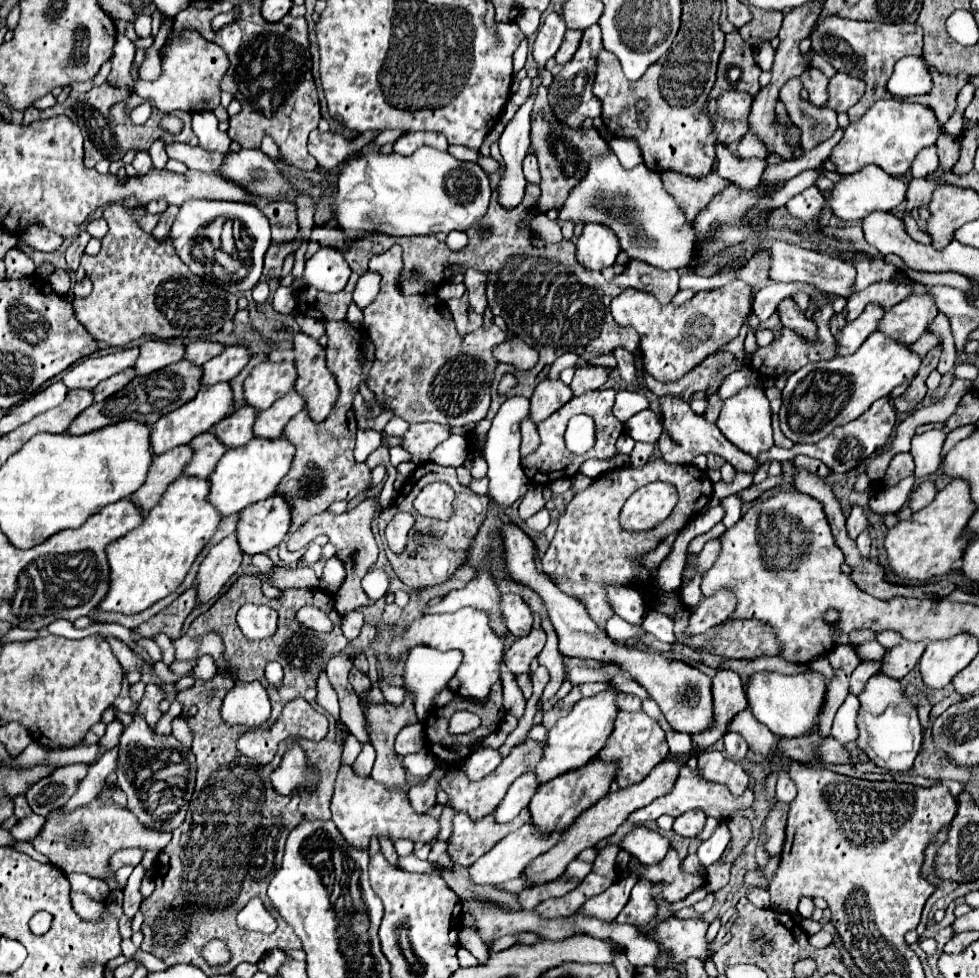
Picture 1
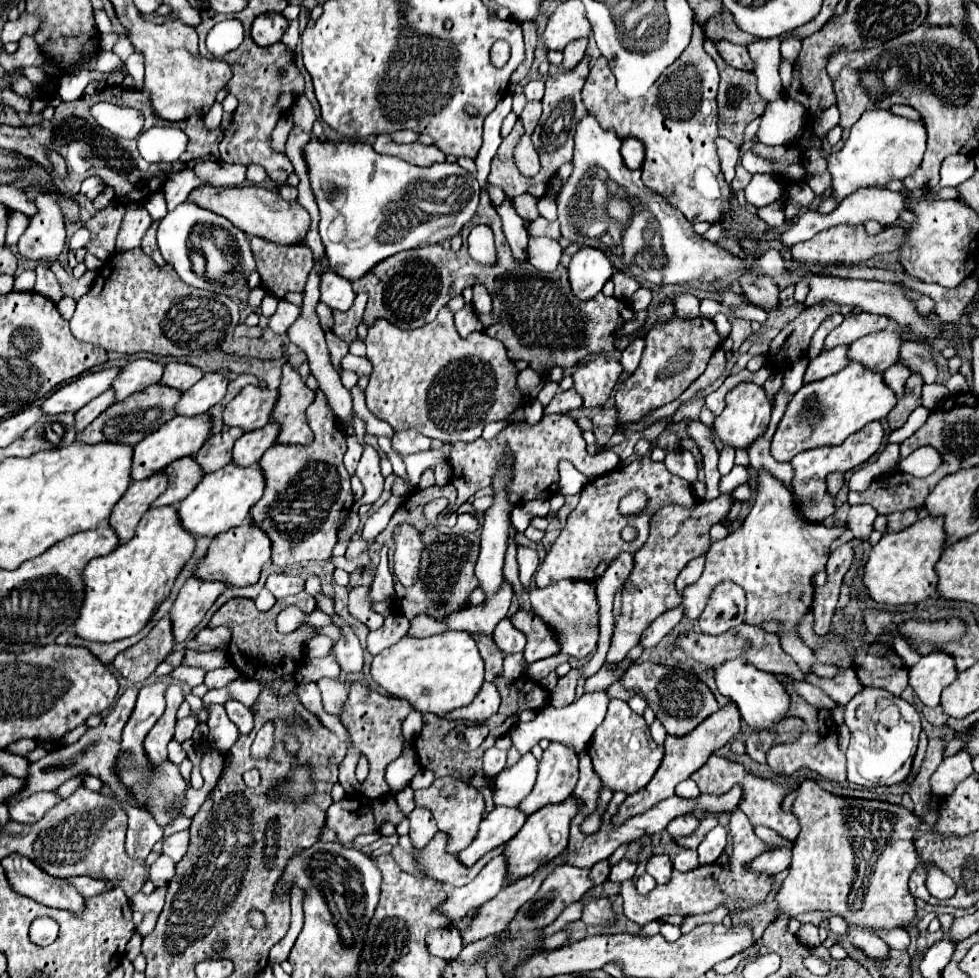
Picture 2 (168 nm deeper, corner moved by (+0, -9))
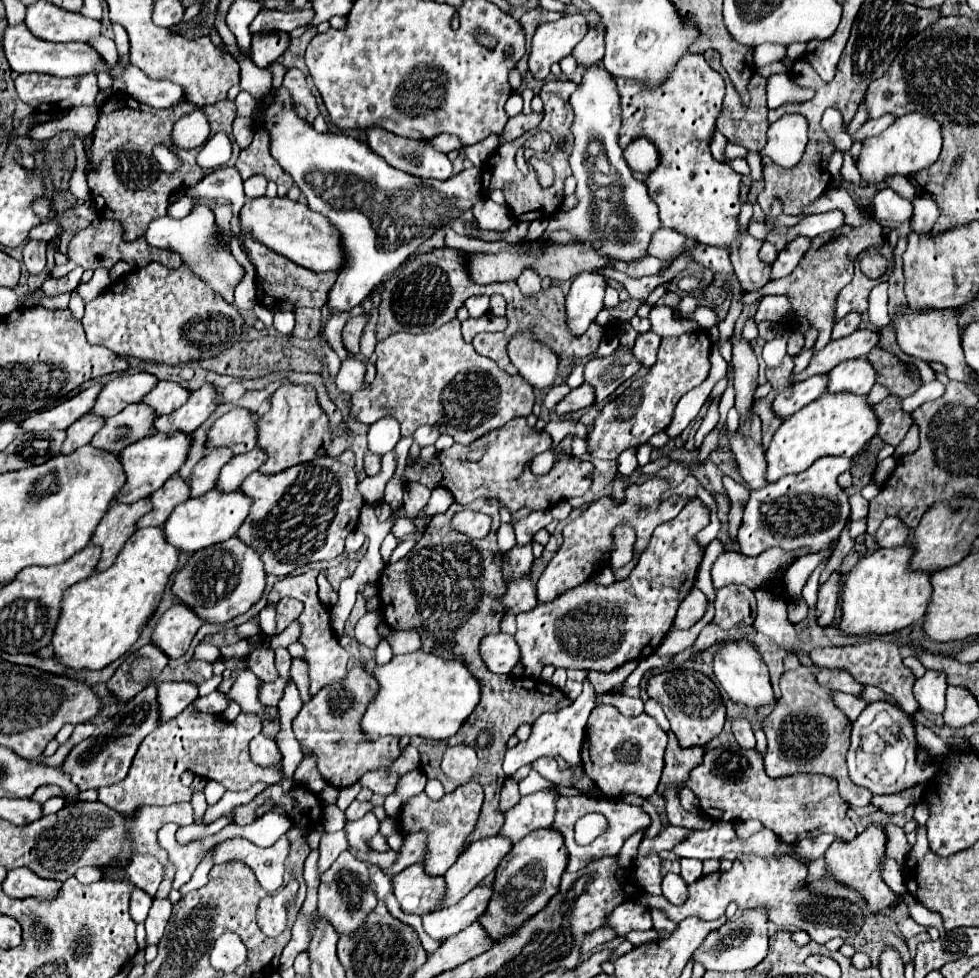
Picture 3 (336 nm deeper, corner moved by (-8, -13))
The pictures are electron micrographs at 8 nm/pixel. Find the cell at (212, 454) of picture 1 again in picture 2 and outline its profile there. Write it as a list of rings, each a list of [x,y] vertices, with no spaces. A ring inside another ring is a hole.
[[[182,457],[178,461],[174,461],[172,465],[168,465],[164,471],[170,477],[170,483],[168,483],[168,489],[164,491],[164,495],[160,495],[152,503],[152,507],[180,503],[204,477],[204,473],[200,473],[200,465],[196,465],[194,457]]]

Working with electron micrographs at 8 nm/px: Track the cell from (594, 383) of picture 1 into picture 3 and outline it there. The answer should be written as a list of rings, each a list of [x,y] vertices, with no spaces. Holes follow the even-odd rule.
[[[624,323],[622,335],[620,335],[620,347],[618,351],[614,351],[616,355],[590,359],[586,363],[584,377],[586,377],[586,383],[590,383],[596,391],[596,403],[604,403],[626,379],[636,375],[638,369],[642,367],[632,353],[636,335],[638,333],[630,327],[630,323]]]

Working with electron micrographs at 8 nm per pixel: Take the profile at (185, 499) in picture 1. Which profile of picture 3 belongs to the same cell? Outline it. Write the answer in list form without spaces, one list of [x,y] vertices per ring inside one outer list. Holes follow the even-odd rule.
[[[160,527],[138,529],[128,539],[128,543],[124,545],[124,549],[120,551],[120,555],[116,557],[110,569],[102,573],[92,573],[92,577],[66,589],[64,601],[60,605],[60,621],[56,623],[56,633],[52,635],[52,647],[54,647],[56,661],[74,671],[82,671],[82,669],[100,671],[108,667],[110,663],[114,663],[118,657],[122,657],[136,643],[136,639],[142,633],[142,627],[146,625],[156,605],[160,603],[164,589],[168,585],[168,577],[178,565],[178,555],[180,551],[164,541]]]

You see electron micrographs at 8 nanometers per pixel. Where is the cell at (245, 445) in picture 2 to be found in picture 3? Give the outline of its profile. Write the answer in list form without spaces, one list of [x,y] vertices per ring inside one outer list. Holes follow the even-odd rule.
[[[252,449],[250,453],[232,457],[220,471],[220,477],[216,479],[216,489],[224,493],[232,493],[240,487],[244,477],[248,477],[252,471],[256,471],[266,461],[266,453],[262,449]]]

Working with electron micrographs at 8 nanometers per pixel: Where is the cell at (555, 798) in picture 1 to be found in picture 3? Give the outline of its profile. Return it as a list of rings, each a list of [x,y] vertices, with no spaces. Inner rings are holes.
[[[540,829],[524,837],[524,841],[516,843],[504,861],[496,867],[496,877],[492,883],[492,901],[488,903],[488,913],[480,917],[484,929],[490,933],[494,943],[502,941],[502,937],[512,935],[518,925],[524,925],[528,917],[534,917],[536,911],[544,909],[548,901],[558,893],[560,877],[566,871],[568,853],[564,847],[564,839],[560,833],[552,829]]]

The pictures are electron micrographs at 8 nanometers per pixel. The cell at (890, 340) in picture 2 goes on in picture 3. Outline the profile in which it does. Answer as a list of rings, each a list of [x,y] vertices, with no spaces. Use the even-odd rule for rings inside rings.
[[[852,359],[840,363],[828,373],[826,393],[856,393],[866,395],[876,379],[874,367],[864,359]]]

